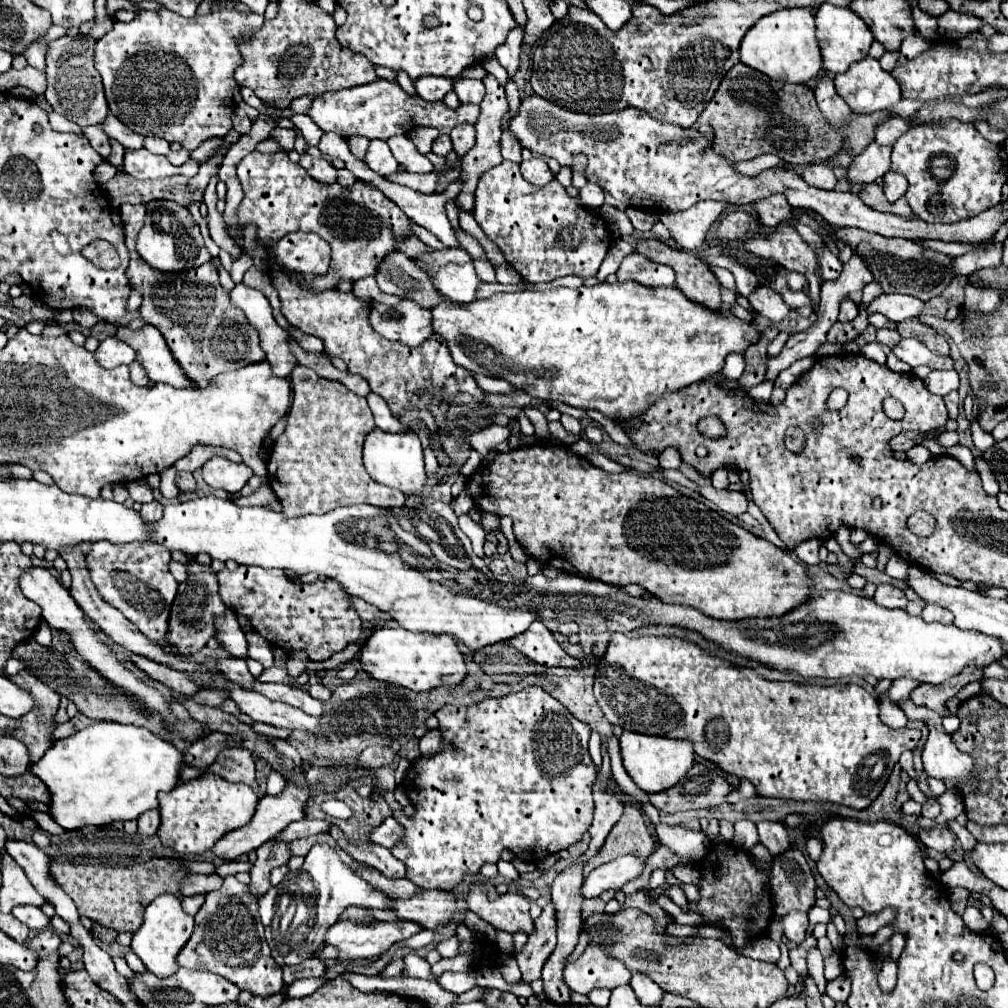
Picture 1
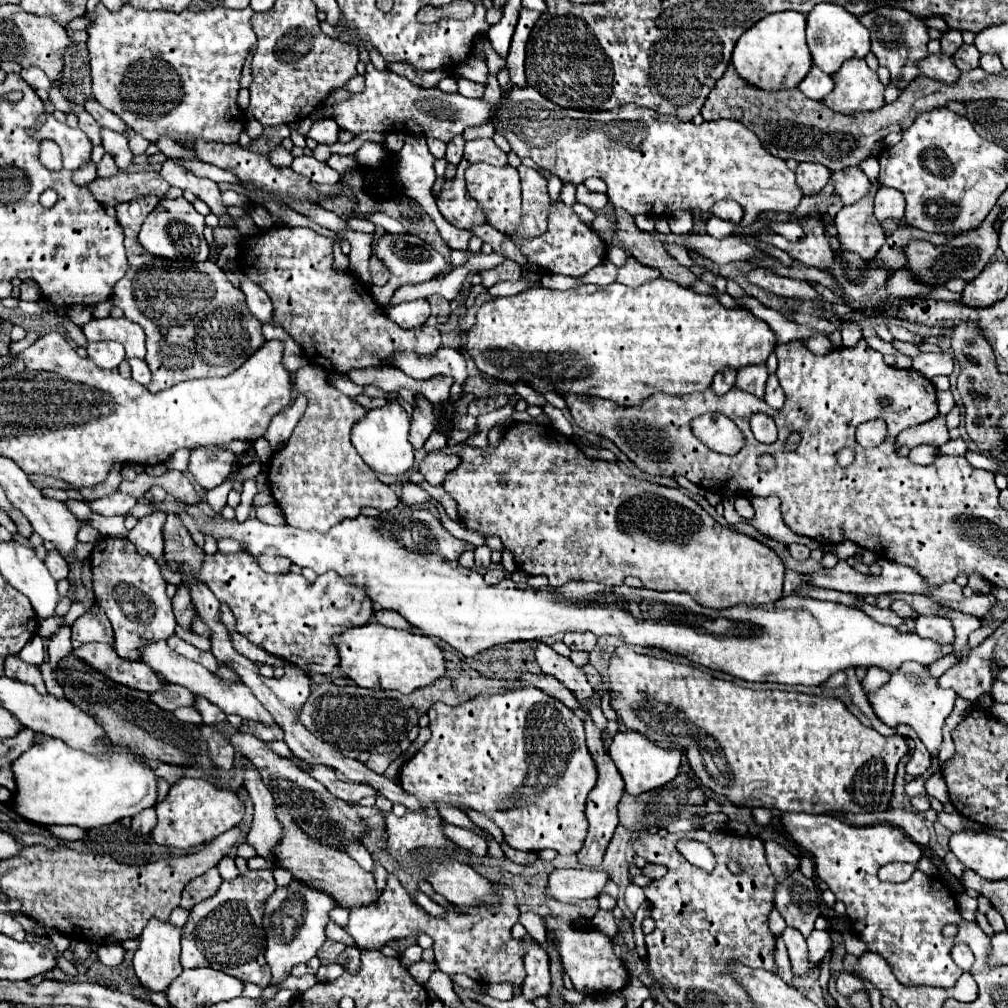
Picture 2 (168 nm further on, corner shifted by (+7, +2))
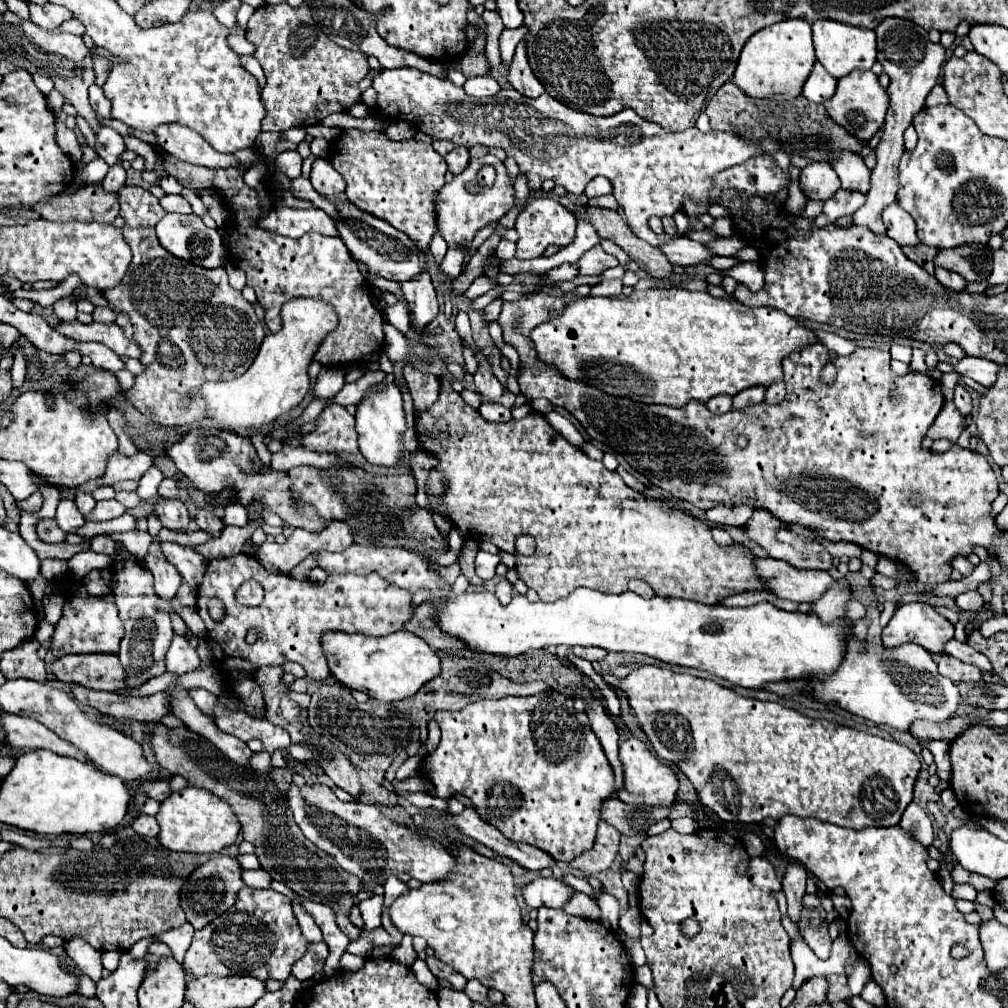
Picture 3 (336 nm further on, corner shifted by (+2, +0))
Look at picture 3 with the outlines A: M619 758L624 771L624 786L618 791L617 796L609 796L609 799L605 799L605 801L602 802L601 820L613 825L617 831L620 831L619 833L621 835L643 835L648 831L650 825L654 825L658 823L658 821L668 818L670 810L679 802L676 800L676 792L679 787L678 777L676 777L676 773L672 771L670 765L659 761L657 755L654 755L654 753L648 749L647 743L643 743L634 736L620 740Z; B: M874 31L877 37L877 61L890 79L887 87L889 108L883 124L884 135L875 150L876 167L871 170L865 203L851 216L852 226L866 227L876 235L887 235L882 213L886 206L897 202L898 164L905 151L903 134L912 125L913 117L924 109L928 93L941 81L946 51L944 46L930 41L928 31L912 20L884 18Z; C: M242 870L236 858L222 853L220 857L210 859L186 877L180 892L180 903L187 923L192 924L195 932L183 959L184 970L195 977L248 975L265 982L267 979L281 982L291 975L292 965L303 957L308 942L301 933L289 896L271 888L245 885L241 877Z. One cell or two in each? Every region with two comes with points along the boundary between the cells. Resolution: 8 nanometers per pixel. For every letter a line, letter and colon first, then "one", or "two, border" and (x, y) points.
A: two, border (616, 796), (625, 802), (635, 805), (668, 804), (675, 800)
B: one
C: two, border (245, 885), (236, 892), (235, 899), (222, 914), (217, 915), (195, 930)

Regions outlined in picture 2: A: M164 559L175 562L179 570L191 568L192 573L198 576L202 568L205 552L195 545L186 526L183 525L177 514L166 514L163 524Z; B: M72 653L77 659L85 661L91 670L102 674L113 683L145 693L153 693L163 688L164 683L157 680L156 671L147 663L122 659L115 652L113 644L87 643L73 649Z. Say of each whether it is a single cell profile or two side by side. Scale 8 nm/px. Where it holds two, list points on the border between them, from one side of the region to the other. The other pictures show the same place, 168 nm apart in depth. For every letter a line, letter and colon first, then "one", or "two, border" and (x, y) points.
A: one
B: one

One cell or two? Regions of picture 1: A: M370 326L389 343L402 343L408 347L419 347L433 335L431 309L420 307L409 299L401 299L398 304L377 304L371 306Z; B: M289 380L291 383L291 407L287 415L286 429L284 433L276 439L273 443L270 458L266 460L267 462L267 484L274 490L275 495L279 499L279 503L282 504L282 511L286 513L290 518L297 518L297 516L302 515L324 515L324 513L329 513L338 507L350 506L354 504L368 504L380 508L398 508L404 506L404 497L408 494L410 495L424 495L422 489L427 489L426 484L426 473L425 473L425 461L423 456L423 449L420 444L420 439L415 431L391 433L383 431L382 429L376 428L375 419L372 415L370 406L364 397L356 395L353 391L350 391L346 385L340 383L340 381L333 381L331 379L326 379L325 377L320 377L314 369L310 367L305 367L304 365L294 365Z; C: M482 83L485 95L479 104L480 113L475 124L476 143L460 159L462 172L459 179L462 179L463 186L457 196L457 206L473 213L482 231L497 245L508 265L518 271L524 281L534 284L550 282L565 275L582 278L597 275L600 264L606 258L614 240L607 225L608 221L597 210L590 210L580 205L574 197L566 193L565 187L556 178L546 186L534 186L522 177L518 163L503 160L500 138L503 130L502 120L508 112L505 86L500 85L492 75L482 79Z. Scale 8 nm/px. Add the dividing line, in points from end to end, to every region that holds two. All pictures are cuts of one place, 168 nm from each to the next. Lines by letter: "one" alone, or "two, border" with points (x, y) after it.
A: one
B: two, border (375, 428), (363, 440), (363, 467), (379, 483), (405, 493)
C: two, border (503, 160), (491, 166), (477, 179), (472, 212)

